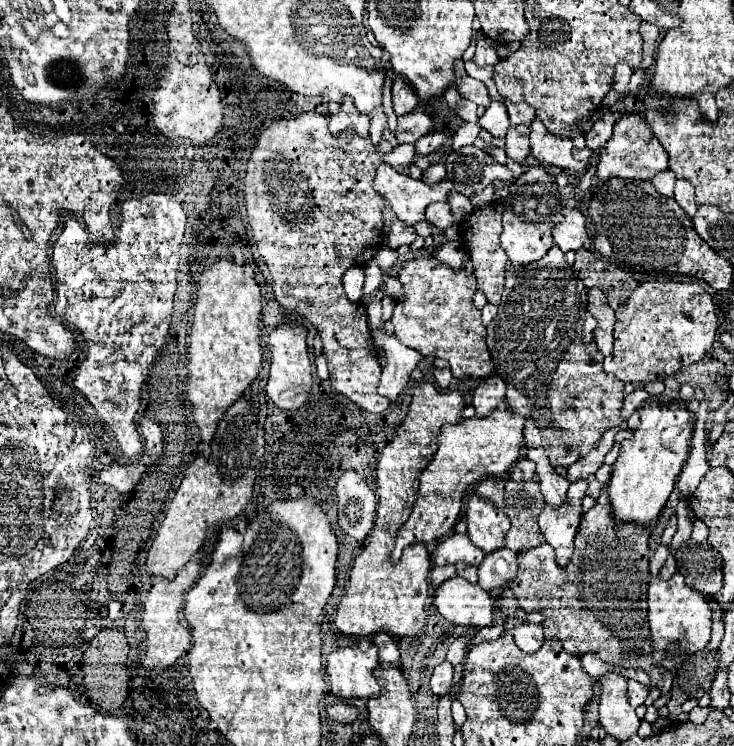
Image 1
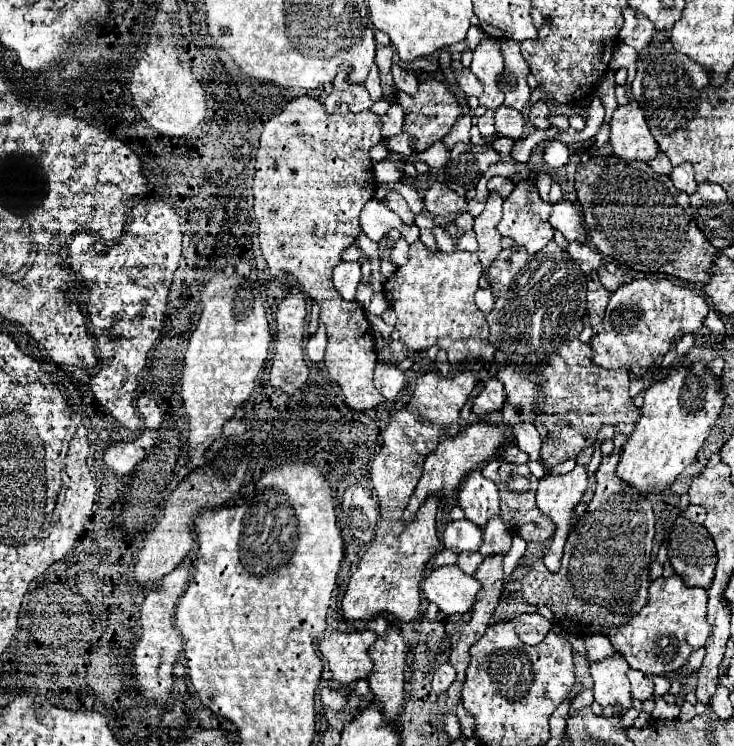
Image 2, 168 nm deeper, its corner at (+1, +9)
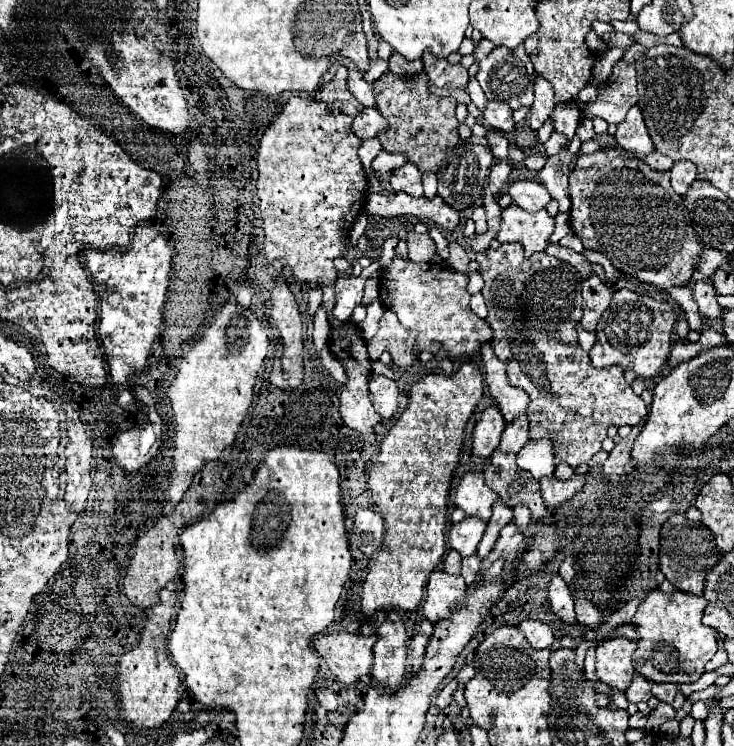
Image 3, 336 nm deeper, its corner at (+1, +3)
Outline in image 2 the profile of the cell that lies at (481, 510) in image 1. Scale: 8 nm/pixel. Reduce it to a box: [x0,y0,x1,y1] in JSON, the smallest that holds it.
[457,471,499,527]

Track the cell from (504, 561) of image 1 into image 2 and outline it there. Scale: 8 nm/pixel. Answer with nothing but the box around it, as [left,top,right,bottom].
[479,517,511,557]

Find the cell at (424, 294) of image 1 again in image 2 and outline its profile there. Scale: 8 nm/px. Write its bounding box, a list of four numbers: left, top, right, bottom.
[383,241,495,363]

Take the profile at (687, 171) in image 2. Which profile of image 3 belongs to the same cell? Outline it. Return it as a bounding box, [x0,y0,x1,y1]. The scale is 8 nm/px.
[671,161,695,195]

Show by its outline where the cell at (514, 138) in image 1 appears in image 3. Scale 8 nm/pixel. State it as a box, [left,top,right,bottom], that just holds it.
[483,101,515,133]

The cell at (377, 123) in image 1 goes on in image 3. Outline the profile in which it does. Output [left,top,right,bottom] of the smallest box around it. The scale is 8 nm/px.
[363,59,387,85]

